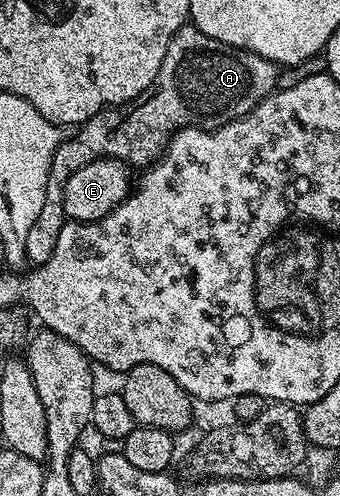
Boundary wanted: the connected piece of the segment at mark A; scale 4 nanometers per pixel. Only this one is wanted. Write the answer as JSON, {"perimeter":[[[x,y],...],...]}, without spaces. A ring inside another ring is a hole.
{"perimeter":[[[187,23],[172,35],[172,43],[168,43],[168,51],[164,51],[164,63],[160,63],[160,71],[156,71],[156,79],[152,79],[152,87],[148,87],[136,99],[123,105],[111,105],[108,109],[101,109],[92,119],[77,126],[74,133],[67,136],[56,147],[52,155],[52,163],[48,171],[48,183],[44,191],[44,207],[40,207],[40,215],[36,215],[36,223],[28,231],[28,239],[24,239],[24,257],[31,261],[31,266],[37,267],[48,263],[52,259],[52,251],[56,251],[56,243],[62,234],[63,217],[62,200],[64,187],[80,167],[98,161],[101,157],[111,157],[117,161],[124,161],[131,166],[142,165],[149,167],[166,152],[167,144],[171,137],[180,129],[219,129],[229,121],[246,117],[258,106],[265,97],[279,88],[279,66],[273,61],[264,59],[247,49],[237,49],[228,43],[220,43],[204,31],[200,31]]]}

